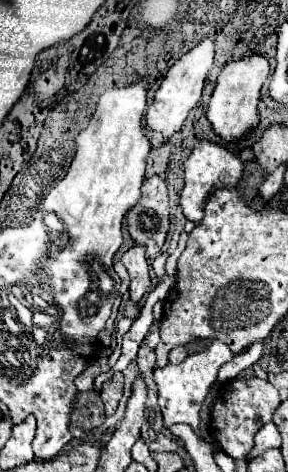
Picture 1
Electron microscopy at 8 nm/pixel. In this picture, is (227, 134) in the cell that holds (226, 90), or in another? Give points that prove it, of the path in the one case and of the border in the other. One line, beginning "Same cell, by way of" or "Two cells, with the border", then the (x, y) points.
Same cell, by way of (219, 112)

